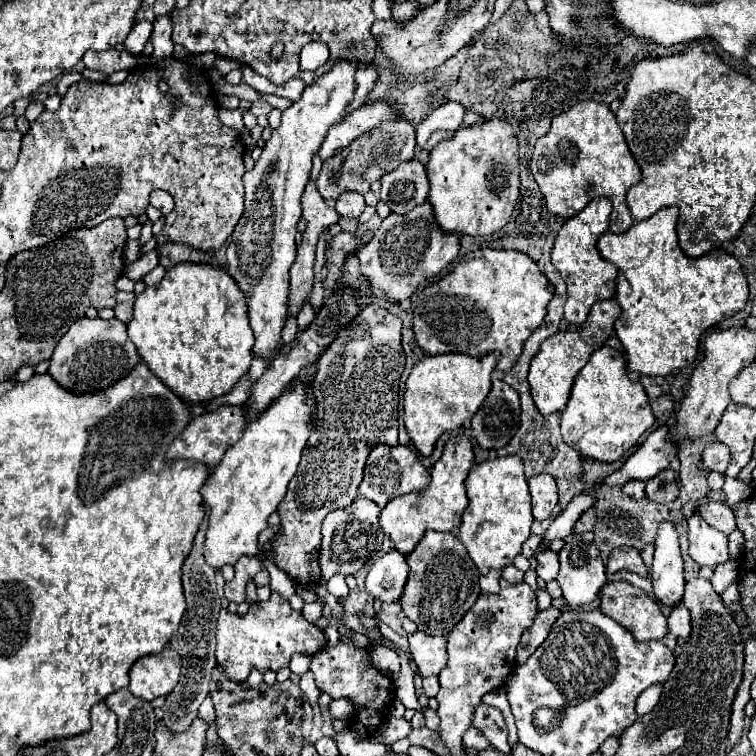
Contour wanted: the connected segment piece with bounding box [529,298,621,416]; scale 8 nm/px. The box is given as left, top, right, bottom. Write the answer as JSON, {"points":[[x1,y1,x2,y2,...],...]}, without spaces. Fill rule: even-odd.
{"points":[[613,298,603,300,603,302,595,302,591,306,589,318,585,320,583,326,579,326,575,332,557,332,541,344,541,350,531,360,529,384,531,384,533,402,543,416,549,416,553,412,561,412,565,408,575,376,589,362,591,354,597,348,601,348,603,342,613,334,613,322,619,318,619,314,621,314,621,308]]}

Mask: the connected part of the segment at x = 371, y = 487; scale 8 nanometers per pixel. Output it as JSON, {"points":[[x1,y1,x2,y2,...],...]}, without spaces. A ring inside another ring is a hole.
{"points":[[375,444,367,456,365,462,365,472,363,472,363,482,359,484,359,494,373,500,381,508,395,496,409,494,409,492,419,492,427,488,431,482,431,476,427,468,421,464,417,454,409,446,387,446,387,444]]}

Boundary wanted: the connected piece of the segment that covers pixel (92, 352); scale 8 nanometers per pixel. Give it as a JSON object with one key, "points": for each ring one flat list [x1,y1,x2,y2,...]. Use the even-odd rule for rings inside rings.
{"points":[[79,318,71,324,67,334,59,340,51,364,49,374,61,384,63,388,75,392,75,394,87,394,97,392,103,388,109,388,123,376,127,376,139,360,135,344,127,336,127,324,113,320,101,320,101,318]]}

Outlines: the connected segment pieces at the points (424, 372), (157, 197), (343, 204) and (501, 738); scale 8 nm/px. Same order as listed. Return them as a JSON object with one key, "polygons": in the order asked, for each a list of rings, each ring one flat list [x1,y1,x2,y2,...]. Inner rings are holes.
{"polygons":[[[459,352,421,358,407,378,405,390,405,428,421,456,431,456,441,434,459,428,485,402,491,388,491,372,497,366,497,354,467,358]],[[153,190,151,192,151,206,159,208,163,214,169,214,175,208,173,198,167,192,163,192,163,190]],[[343,192,343,196,339,196,339,200,337,200,335,210,337,210,339,216,345,216,345,218,359,218,361,212,365,210,365,200,363,200,361,194]],[[479,704,479,708,475,708,473,726,487,738,491,748,495,748,503,754,511,752,511,748,507,744,507,724,505,724,503,714,497,708]]]}

